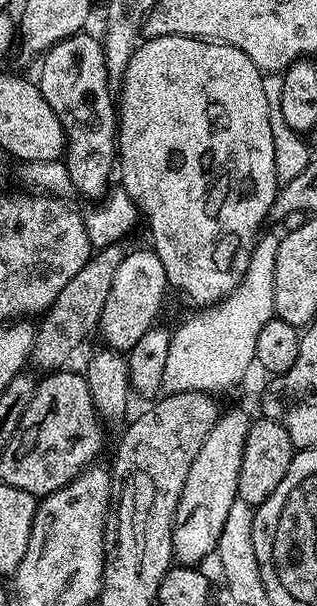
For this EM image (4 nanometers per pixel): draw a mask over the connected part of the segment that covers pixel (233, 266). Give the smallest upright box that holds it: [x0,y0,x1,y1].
[116,36,280,309]

